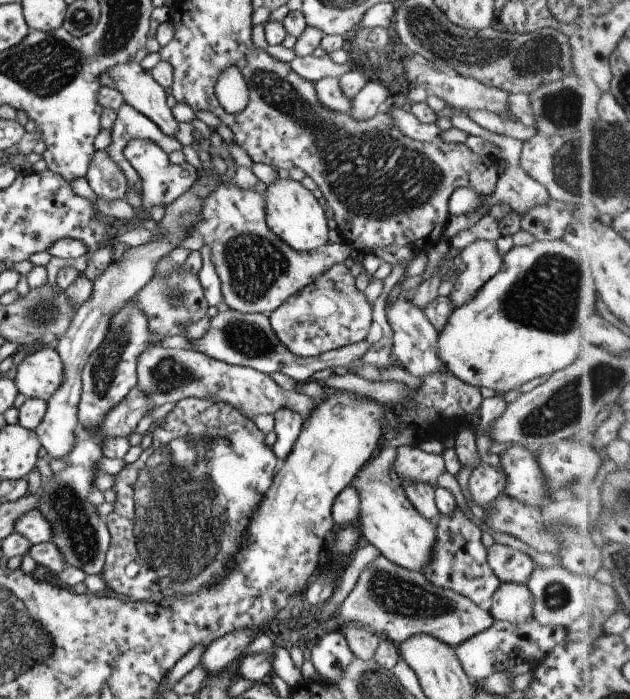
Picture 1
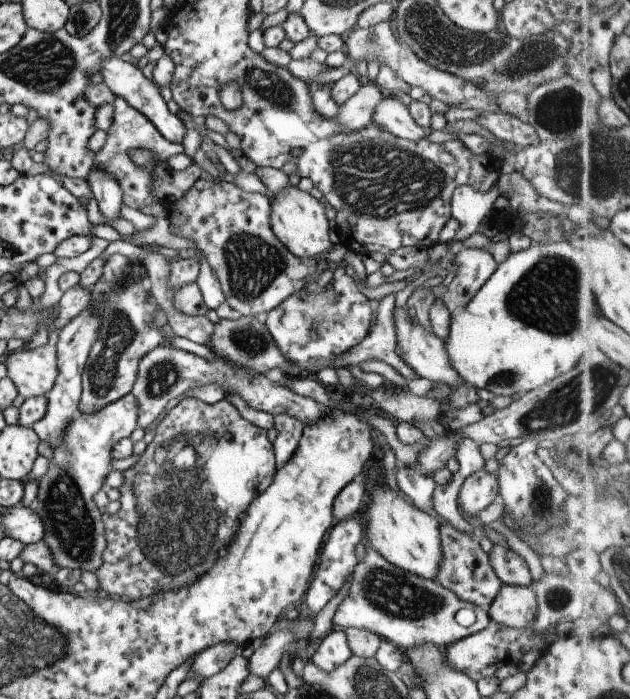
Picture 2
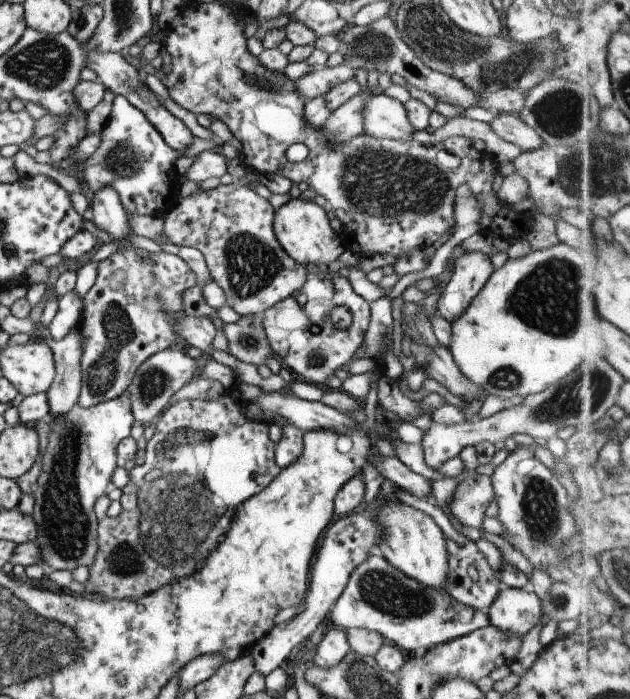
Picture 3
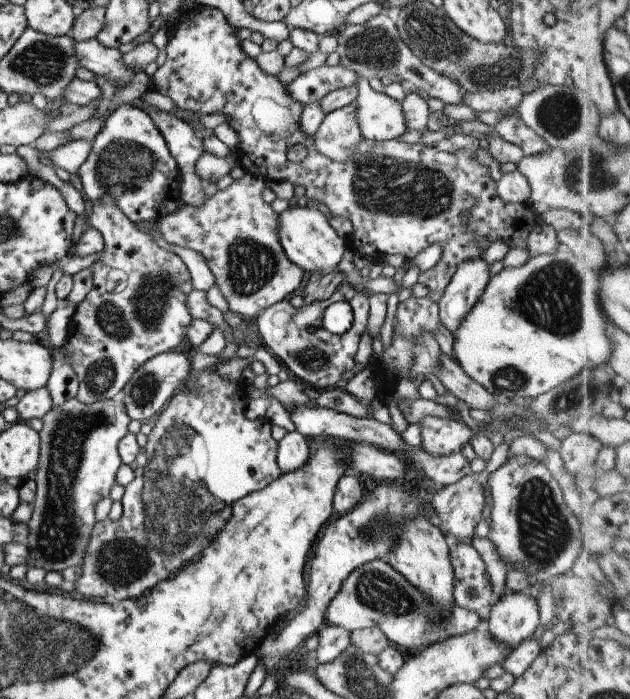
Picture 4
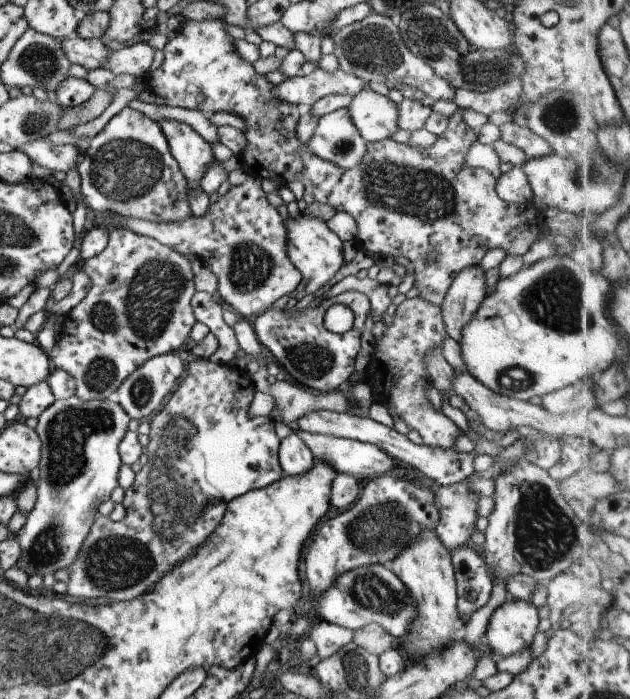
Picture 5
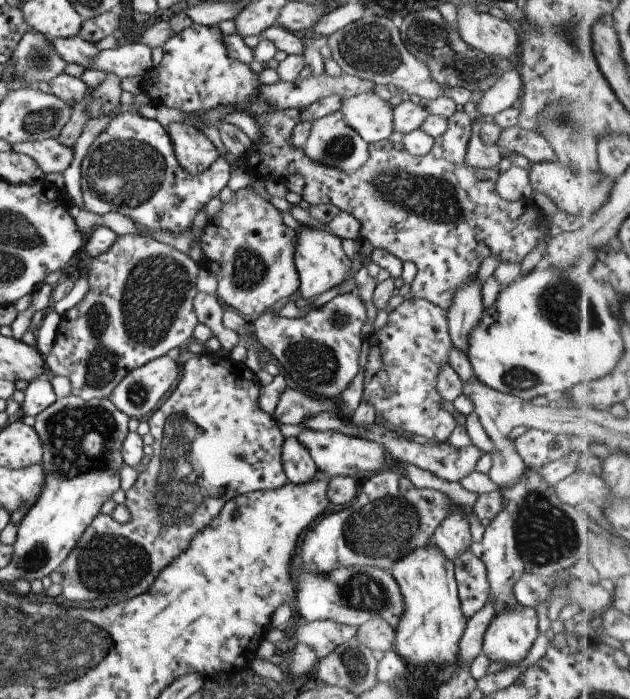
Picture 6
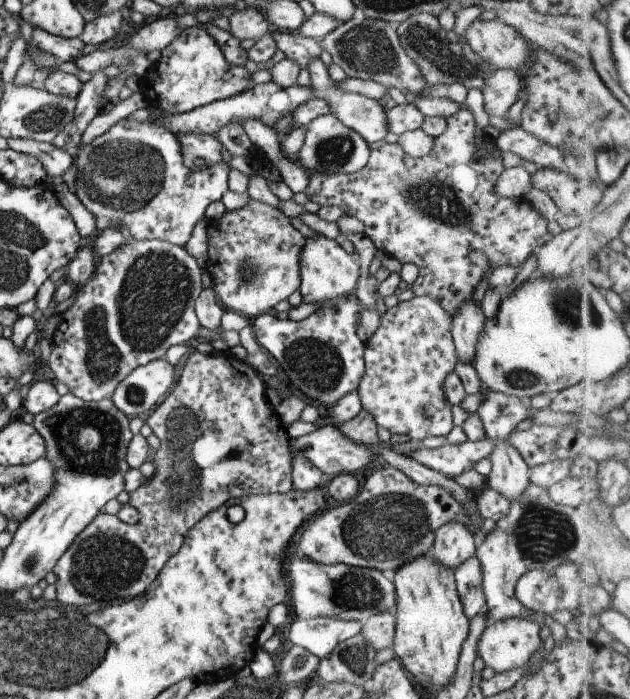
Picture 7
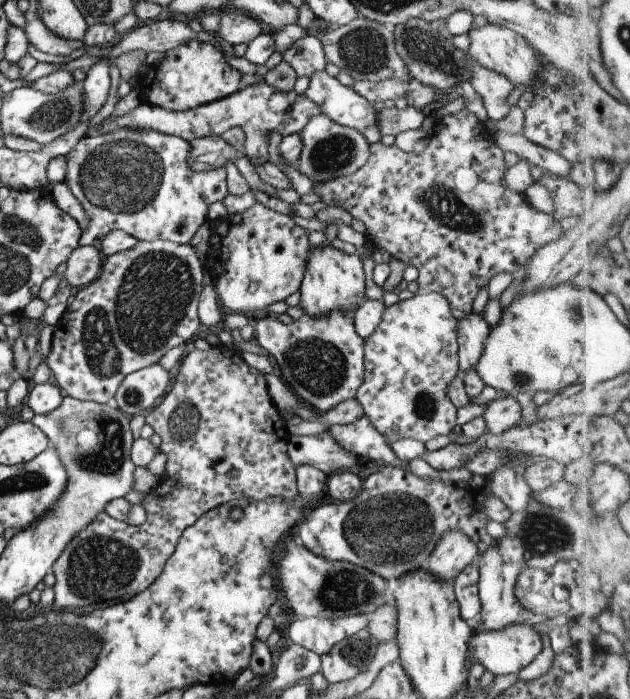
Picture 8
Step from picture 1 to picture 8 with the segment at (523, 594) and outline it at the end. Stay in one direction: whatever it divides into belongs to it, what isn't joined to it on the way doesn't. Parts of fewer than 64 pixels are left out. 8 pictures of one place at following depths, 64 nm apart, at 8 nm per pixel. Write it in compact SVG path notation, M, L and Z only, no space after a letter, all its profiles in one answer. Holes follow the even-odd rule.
M512 624L502 630L479 630L474 633L467 644L467 652L472 659L495 675L518 674L542 652L541 635L534 626L528 624Z

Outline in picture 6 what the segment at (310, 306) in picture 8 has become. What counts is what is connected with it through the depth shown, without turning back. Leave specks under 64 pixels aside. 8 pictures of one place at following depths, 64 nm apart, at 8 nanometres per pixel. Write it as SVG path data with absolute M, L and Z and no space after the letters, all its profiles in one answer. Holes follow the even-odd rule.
M302 225L299 231L296 231L296 250L294 250L294 262L301 280L300 294L304 298L312 298L312 296L320 296L324 292L328 292L331 288L336 288L340 284L344 284L346 280L352 280L352 262L342 249L342 239L322 229L313 228L312 226Z

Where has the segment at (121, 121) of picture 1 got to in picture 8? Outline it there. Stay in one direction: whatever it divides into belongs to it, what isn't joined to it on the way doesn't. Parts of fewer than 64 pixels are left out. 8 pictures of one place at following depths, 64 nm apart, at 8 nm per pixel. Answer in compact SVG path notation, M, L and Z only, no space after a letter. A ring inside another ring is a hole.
M118 128L114 132L82 138L68 154L65 154L68 168L64 180L90 220L88 228L81 234L79 245L97 246L98 242L113 230L124 231L139 241L165 240L179 245L188 244L198 228L209 223L209 206L224 200L229 194L226 168L195 171L186 162L189 154L188 141L156 130Z

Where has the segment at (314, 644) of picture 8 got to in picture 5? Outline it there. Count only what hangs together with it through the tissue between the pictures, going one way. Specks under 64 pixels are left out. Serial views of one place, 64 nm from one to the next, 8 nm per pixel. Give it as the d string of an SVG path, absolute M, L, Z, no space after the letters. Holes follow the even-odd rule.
M319 619L317 623L308 630L308 638L316 644L317 659L330 658L334 651L340 650L353 640L353 630L338 626L328 621Z

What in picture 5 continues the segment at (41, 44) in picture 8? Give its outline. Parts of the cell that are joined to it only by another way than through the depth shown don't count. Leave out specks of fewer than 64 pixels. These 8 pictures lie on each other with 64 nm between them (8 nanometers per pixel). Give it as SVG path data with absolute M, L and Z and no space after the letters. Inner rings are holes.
M73 35L61 39L61 42L66 58L69 58L72 64L84 66L88 71L104 68L102 64L106 62L108 54L114 52L98 38L81 39Z

